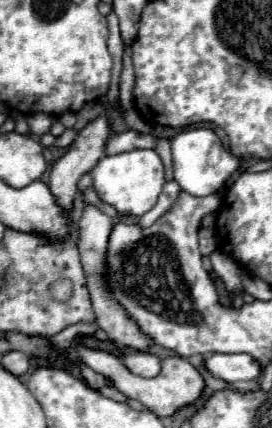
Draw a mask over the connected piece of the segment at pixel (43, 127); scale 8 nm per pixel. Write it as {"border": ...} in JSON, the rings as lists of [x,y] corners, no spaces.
{"border":[[[31,114],[27,116],[27,124],[29,124],[29,130],[37,136],[49,132],[49,126],[53,124],[53,116],[47,116],[47,114]]]}

